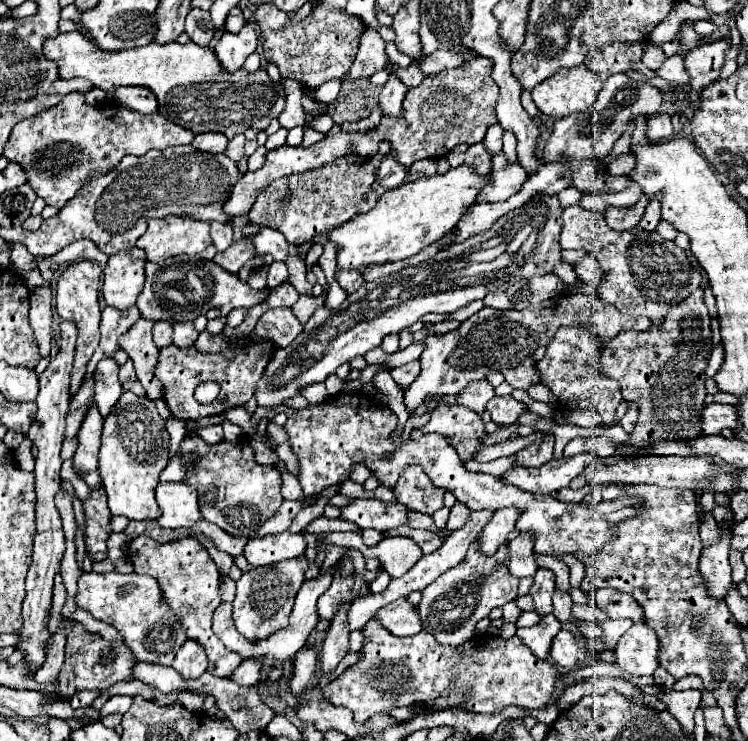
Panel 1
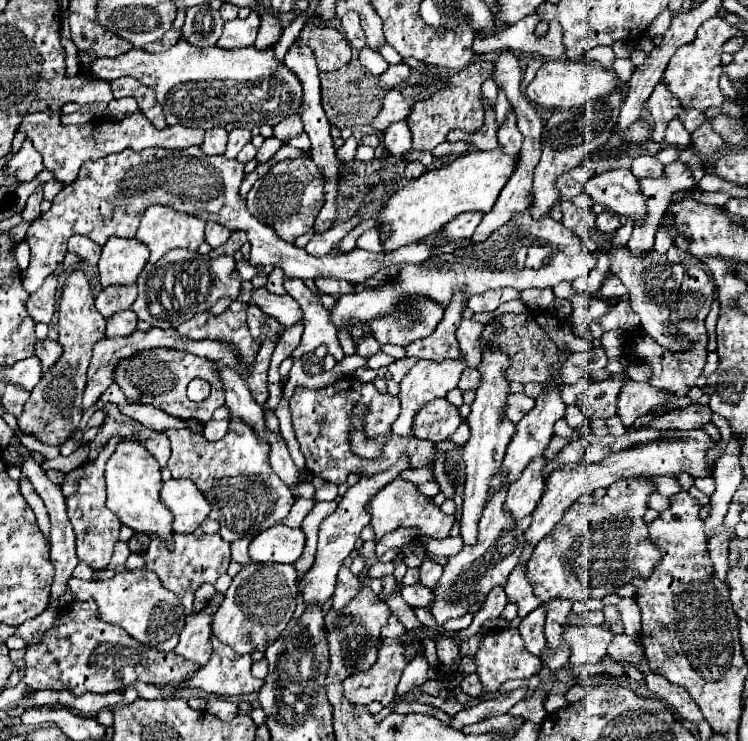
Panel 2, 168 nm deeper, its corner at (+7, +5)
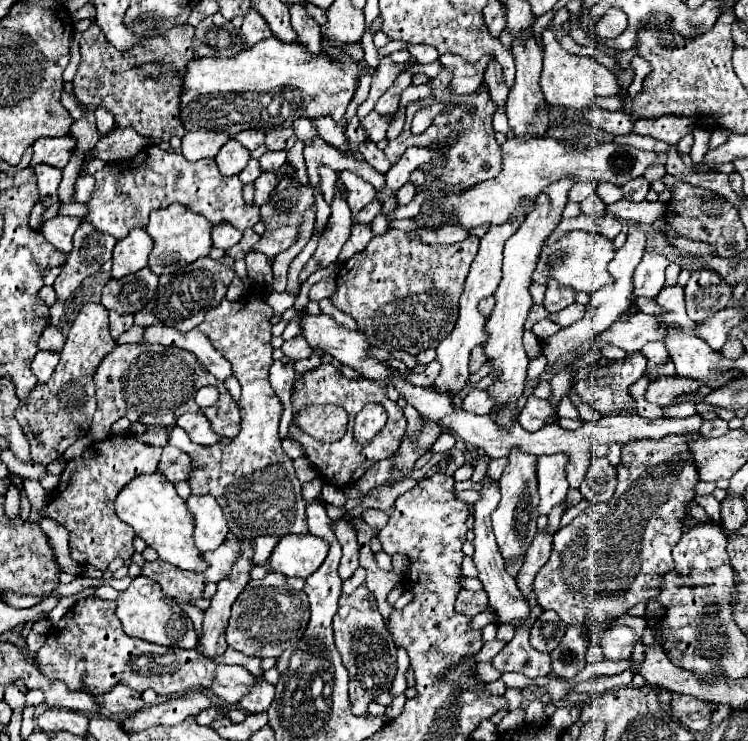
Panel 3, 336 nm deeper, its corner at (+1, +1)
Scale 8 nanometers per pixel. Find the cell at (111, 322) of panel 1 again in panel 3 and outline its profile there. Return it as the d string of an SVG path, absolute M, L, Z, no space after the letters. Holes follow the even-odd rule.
M148 267L122 279L110 279L102 291L102 305L108 311L136 313L154 297L156 285L158 275Z

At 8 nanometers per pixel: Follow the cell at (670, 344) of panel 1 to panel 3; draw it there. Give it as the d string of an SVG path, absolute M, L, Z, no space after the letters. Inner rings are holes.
M696 269L692 271L692 277L684 287L686 311L690 311L690 317L696 323L702 323L710 313L716 313L730 303L730 289L732 287L714 271Z

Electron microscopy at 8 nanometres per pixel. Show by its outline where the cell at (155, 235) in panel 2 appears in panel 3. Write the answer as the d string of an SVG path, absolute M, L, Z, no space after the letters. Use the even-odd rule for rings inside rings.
M172 203L166 209L158 209L150 213L150 223L146 227L148 235L154 239L154 249L150 253L150 261L148 267L156 273L176 273L182 267L186 267L188 263L194 263L196 259L202 259L210 253L212 249L212 239L210 239L210 231L212 225L200 217L198 213L192 213L190 209Z

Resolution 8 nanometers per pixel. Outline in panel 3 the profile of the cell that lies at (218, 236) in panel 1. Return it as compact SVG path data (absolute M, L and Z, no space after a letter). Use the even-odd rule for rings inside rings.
M218 223L212 227L212 243L218 249L230 249L242 239L242 231L234 229L230 223Z

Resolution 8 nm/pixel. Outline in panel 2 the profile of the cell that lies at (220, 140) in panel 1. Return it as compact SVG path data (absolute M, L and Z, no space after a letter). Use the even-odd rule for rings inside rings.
M214 127L206 131L206 137L200 149L204 155L224 155L226 145L228 145L228 131L224 127Z

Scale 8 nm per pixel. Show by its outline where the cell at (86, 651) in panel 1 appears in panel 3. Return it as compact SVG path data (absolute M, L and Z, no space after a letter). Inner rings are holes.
M86 597L68 610L50 629L46 643L36 653L36 667L42 675L66 683L70 691L108 693L118 683L142 693L154 689L160 697L178 697L186 691L212 691L222 701L236 705L248 693L254 677L240 665L216 665L194 649L164 647L128 637L120 619L114 615L116 603L98 597Z

